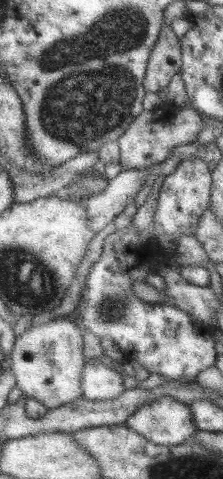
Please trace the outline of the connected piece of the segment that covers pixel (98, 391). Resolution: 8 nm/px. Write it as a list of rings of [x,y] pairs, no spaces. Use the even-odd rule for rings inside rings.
[[[100,359],[87,361],[83,380],[83,397],[88,400],[117,399],[127,390],[121,372],[102,364]]]

